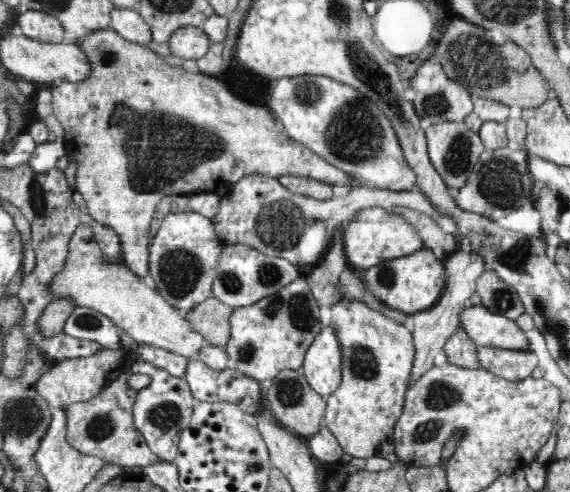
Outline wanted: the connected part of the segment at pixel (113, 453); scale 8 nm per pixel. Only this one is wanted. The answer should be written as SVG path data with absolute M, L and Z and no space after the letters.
M119 372L110 383L86 402L64 407L66 411L66 434L68 442L82 454L114 461L127 468L152 466L159 458L150 450L144 435L134 426L132 406L139 390L128 387L129 372Z

